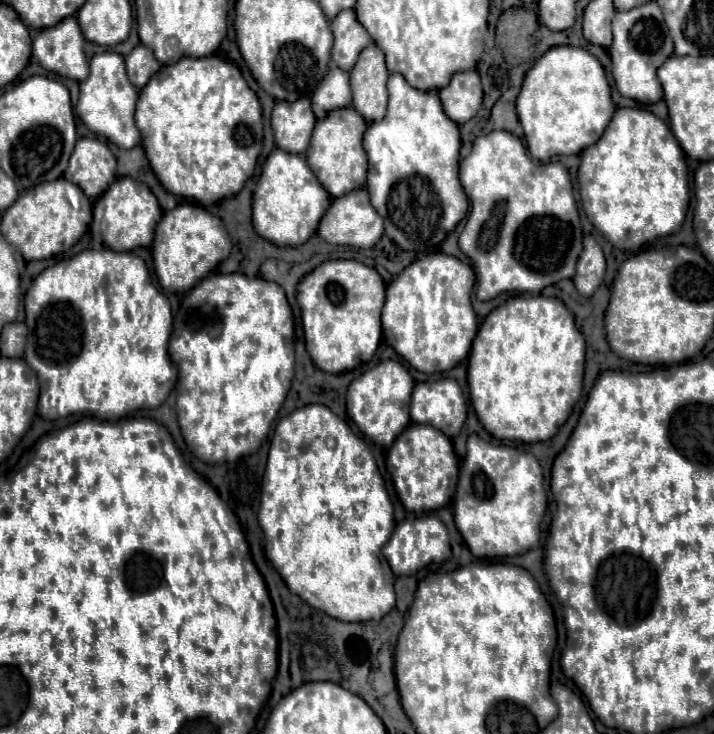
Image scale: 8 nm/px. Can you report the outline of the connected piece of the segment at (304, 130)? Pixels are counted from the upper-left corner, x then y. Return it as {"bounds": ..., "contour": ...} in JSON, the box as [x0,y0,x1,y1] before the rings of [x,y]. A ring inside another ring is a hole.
{"bounds":[272,99,316,153],"contour":[[[310,99],[288,103],[278,101],[272,111],[272,131],[276,145],[288,153],[304,153],[310,145],[310,135],[316,125],[316,117],[310,107]]]}

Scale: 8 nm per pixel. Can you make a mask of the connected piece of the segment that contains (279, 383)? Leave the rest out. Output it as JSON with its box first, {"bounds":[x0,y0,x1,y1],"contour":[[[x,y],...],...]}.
{"bounds":[168,273,294,465],"contour":[[[242,273],[208,275],[182,299],[168,355],[178,365],[176,413],[190,451],[212,465],[256,453],[294,377],[294,319],[284,289]]]}

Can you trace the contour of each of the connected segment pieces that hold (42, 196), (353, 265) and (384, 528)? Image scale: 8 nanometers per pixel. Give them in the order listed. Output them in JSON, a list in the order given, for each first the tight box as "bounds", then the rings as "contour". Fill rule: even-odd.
[{"bounds":[2,179,92,261],"contour":[[[56,179],[44,185],[36,185],[36,189],[22,191],[16,203],[2,215],[4,237],[22,253],[26,261],[50,259],[58,253],[70,251],[70,247],[88,230],[92,221],[92,203],[88,197],[84,197],[78,185],[64,181],[66,179]]]},{"bounds":[296,259,386,373],"contour":[[[354,259],[324,261],[298,283],[296,301],[302,309],[306,351],[326,373],[350,371],[372,359],[380,345],[380,313],[386,287],[376,269]]]},{"bounds":[258,405,395,623],"contour":[[[306,405],[276,425],[262,483],[258,521],[266,535],[264,549],[268,561],[282,575],[288,589],[314,609],[340,621],[358,623],[380,621],[394,607],[395,576],[382,557],[382,545],[394,529],[394,507],[368,445],[326,405]],[[328,439],[334,439],[334,447],[328,445]]]}]

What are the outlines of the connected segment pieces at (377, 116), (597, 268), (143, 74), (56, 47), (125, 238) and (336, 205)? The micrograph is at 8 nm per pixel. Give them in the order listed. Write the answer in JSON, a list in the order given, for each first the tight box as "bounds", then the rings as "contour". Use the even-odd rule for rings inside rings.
[{"bounds":[350,47,388,123],"contour":[[[366,47],[354,69],[350,71],[350,87],[354,95],[354,109],[364,115],[368,123],[382,121],[388,103],[388,69],[380,47]]]},{"bounds":[574,235,606,297],"contour":[[[592,235],[584,237],[584,251],[577,261],[574,285],[580,295],[590,297],[602,283],[606,271],[604,253]]]},{"bounds":[126,45,160,89],"contour":[[[138,45],[128,57],[126,57],[126,71],[134,87],[142,89],[148,79],[160,69],[160,63],[156,57],[152,57],[152,51],[144,45]]]},{"bounds":[32,17,88,81],"contour":[[[66,17],[52,29],[42,29],[34,37],[32,55],[46,71],[84,81],[88,77],[88,61],[84,55],[84,35],[74,17]]]},{"bounds":[102,177,162,251],"contour":[[[132,177],[116,179],[108,191],[102,197],[102,237],[104,245],[114,251],[130,251],[136,247],[150,247],[154,239],[156,223],[162,217],[162,209],[154,197],[154,193],[148,189],[146,183],[134,181]]]},{"bounds":[318,189,384,247],"contour":[[[366,189],[352,191],[344,197],[338,197],[328,207],[328,213],[322,217],[318,225],[318,235],[332,243],[332,245],[350,245],[350,247],[372,247],[384,233],[382,217],[376,213],[376,209],[370,203],[370,197]]]}]

